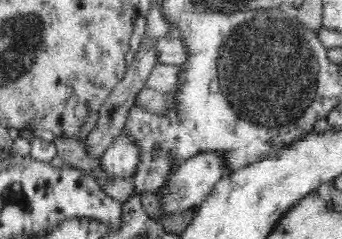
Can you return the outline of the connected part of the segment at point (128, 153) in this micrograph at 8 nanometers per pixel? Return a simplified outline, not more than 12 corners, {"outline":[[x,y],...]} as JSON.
{"outline":[[123,128],[101,156],[109,177],[132,177],[143,160]]}

